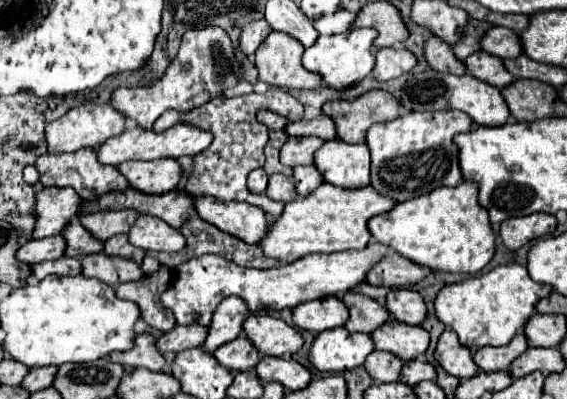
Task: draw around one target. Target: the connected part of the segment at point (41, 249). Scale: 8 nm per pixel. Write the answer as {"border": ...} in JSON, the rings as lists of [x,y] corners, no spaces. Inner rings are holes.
{"border":[[[53,235],[45,239],[29,239],[25,245],[19,247],[17,259],[21,259],[21,263],[33,265],[47,259],[63,257],[63,249],[65,249],[65,241],[61,235]]]}

